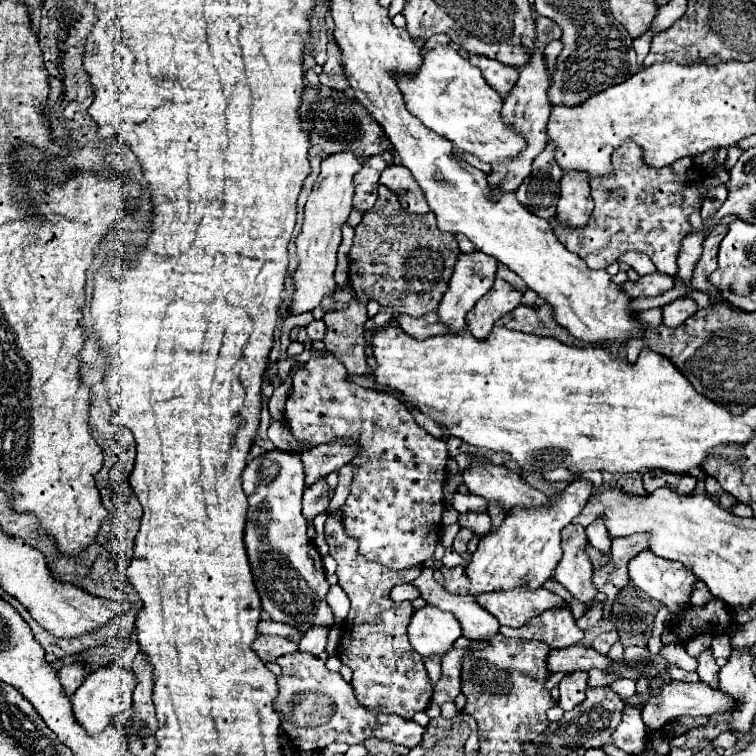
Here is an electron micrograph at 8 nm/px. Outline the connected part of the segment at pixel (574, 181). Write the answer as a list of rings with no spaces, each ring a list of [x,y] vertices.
[[[581,171],[565,173],[561,179],[561,201],[557,203],[557,221],[567,227],[585,227],[593,199],[589,197],[589,177]]]

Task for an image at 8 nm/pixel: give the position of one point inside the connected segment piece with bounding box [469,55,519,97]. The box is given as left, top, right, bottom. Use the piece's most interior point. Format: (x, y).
(502, 78)

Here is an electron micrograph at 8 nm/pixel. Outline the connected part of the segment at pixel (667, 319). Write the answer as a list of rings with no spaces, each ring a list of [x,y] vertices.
[[[675,299],[673,303],[663,307],[663,323],[669,327],[677,327],[695,311],[697,311],[697,303],[693,299]]]

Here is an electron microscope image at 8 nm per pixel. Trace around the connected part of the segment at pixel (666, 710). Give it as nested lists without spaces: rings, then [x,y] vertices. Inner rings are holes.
[[[671,681],[667,685],[661,687],[659,695],[651,695],[649,703],[645,705],[641,717],[647,729],[661,729],[665,723],[669,723],[671,719],[679,717],[679,715],[715,715],[715,713],[731,713],[737,709],[737,701],[731,701],[733,697],[729,697],[727,693],[721,693],[719,689],[713,689],[705,683],[679,683],[679,681]]]

